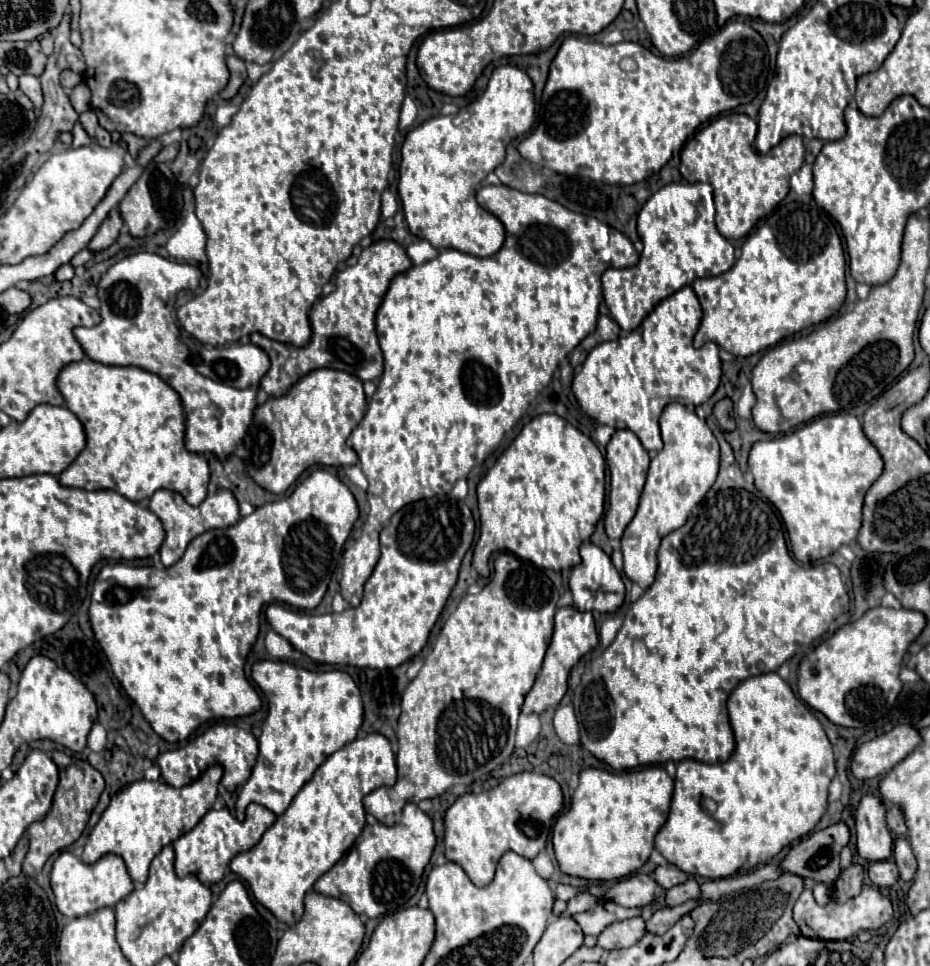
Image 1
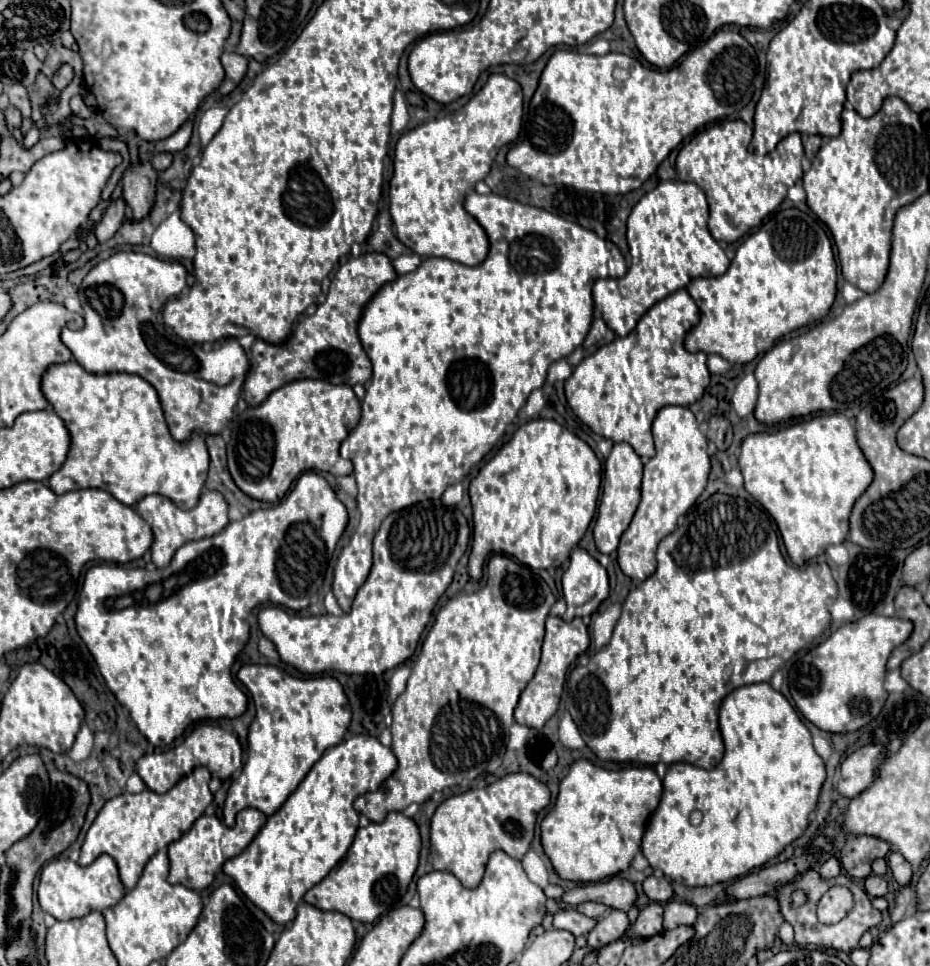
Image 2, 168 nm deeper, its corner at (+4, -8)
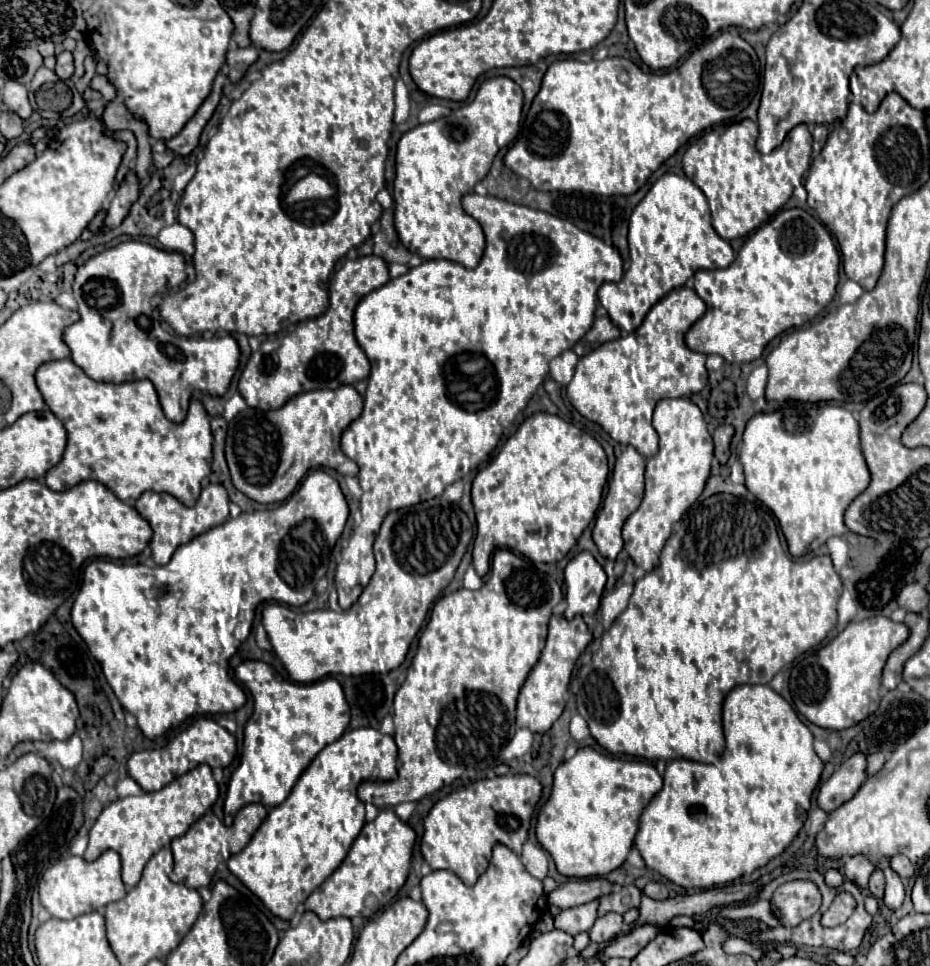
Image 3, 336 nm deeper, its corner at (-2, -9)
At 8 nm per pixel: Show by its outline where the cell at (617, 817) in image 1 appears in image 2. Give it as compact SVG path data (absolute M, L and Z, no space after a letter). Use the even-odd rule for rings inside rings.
M579 759L559 783L555 807L541 823L541 843L555 873L577 883L595 883L627 871L641 851L647 821L657 809L663 783L653 767L623 767L607 771Z

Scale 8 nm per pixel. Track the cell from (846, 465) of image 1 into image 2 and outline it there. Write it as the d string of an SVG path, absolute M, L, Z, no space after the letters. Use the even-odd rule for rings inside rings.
M841 413L815 415L813 419L783 427L779 433L755 433L745 437L739 467L745 477L745 489L775 519L789 559L797 567L803 567L805 561L821 555L829 545L839 545L847 539L849 513L853 511L857 497L861 497L861 493L869 487L869 481L873 481L873 469L869 469L869 461L865 461L865 455L857 445L855 429Z

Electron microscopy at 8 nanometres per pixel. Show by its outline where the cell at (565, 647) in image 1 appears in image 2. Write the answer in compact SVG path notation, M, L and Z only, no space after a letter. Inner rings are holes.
M547 617L541 663L535 671L535 677L529 681L529 685L525 687L525 691L519 697L519 703L515 709L517 723L533 727L533 729L541 729L555 715L555 711L559 707L561 693L563 693L567 669L581 653L587 651L587 647L589 647L589 631L579 617L573 619L571 623L565 623L561 617Z

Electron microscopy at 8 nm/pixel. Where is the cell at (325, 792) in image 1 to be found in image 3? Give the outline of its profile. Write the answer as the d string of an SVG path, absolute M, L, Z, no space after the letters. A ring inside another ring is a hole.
M375 728L347 730L339 740L327 744L307 766L307 770L295 782L285 802L271 808L259 830L249 844L227 860L229 870L255 894L259 900L279 918L291 920L295 908L307 900L307 896L321 886L343 862L353 840L365 824L365 806L357 798L357 786L363 780L393 780L397 776L397 746L393 736L381 734Z

